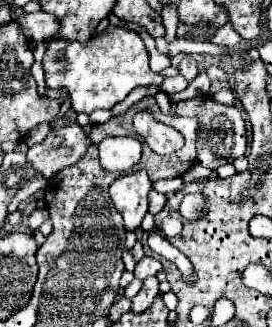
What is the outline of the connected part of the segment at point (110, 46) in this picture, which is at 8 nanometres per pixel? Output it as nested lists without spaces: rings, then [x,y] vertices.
[[[109,24],[101,34],[91,36],[89,42],[51,40],[45,58],[45,80],[49,88],[67,88],[71,96],[71,108],[75,112],[91,114],[93,110],[109,110],[121,102],[137,86],[159,86],[163,74],[149,68],[149,52],[143,38],[135,30]]]

